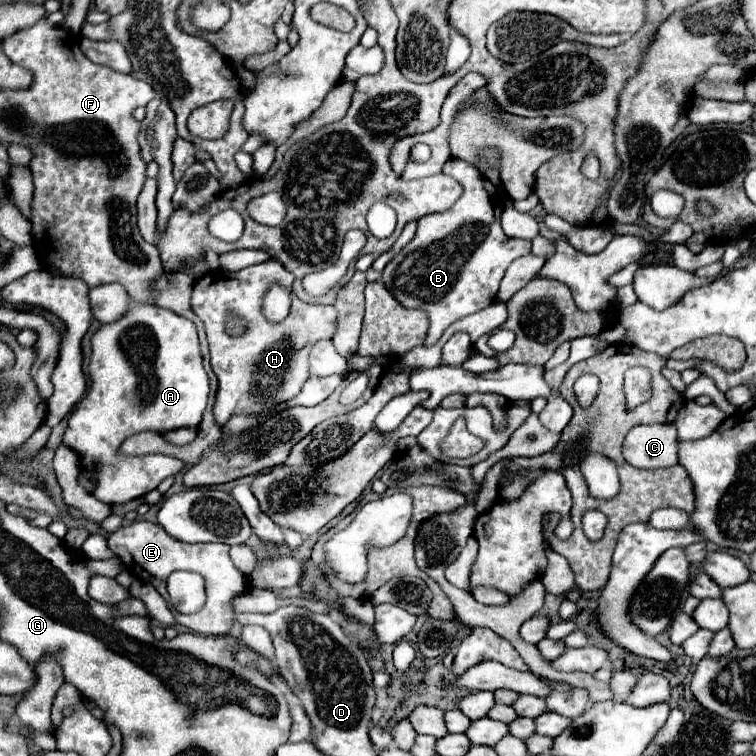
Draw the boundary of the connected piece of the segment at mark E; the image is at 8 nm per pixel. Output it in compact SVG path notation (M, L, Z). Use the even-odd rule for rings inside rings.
M132 522L128 526L122 526L122 530L116 530L114 534L108 536L108 548L122 560L126 570L142 582L150 582L156 586L156 590L162 594L162 598L170 604L170 596L166 592L166 578L176 572L176 570L190 570L198 572L206 578L208 584L208 600L206 606L196 612L196 614L180 614L174 610L176 620L186 626L192 632L198 634L212 634L212 636L222 636L228 634L230 626L236 620L236 614L232 610L232 600L238 594L244 594L248 590L248 580L246 576L232 564L228 556L228 546L226 544L186 544L178 542L170 536L166 536L164 528L152 522Z

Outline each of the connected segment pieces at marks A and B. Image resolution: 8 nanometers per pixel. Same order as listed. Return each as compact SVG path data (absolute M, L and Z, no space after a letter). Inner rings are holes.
M130 302L130 310L124 318L112 324L102 324L92 340L92 354L88 364L88 376L92 380L86 396L76 404L74 412L68 418L68 428L64 432L62 442L78 452L80 466L88 470L96 470L98 474L98 486L94 488L94 496L102 500L104 504L124 504L134 498L140 498L154 490L164 478L176 476L184 470L184 462L174 456L118 456L118 448L124 442L124 438L136 434L136 432L168 432L174 428L184 426L198 426L202 420L202 412L208 404L208 376L202 366L202 354L200 354L200 342L196 334L196 326L158 306L142 306L136 302Z
M450 158L444 164L442 172L452 176L454 180L458 180L464 186L464 196L460 196L460 200L450 210L446 210L442 214L428 214L428 216L420 218L414 240L410 244L406 244L382 272L382 282L394 294L394 298L398 302L402 302L406 308L422 308L424 312L428 312L430 330L428 330L426 346L432 346L434 342L438 342L438 338L444 334L444 330L452 322L490 306L496 300L500 280L502 280L504 272L508 270L508 266L512 264L512 260L530 254L530 246L532 246L530 240L508 238L502 232L502 226L500 226L502 200L498 196L496 198L492 196L492 184L484 176L480 176L480 172L474 166L470 166L464 160ZM444 238L446 238L444 248L430 248L434 242L444 240Z

